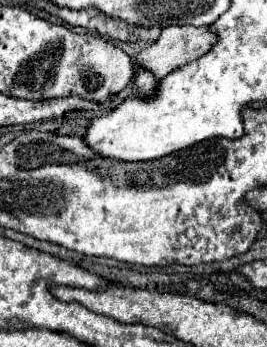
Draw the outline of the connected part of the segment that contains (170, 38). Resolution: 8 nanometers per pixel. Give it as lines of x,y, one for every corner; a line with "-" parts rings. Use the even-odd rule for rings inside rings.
164,27
158,41
140,49
134,57
134,69
150,71
156,79
164,79
168,73
182,65
202,57
216,41
208,35
206,27

